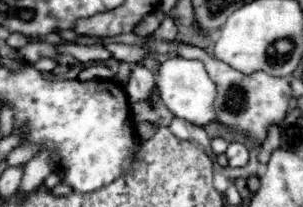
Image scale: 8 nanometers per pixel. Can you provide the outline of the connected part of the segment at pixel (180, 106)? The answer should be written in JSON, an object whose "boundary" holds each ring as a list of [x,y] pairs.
{"boundary":[[[173,57],[161,63],[159,67],[159,79],[157,79],[159,95],[167,109],[175,115],[181,117],[197,127],[205,127],[209,123],[217,123],[215,119],[215,83],[209,79],[205,67],[197,59],[183,59],[183,57]]]}

